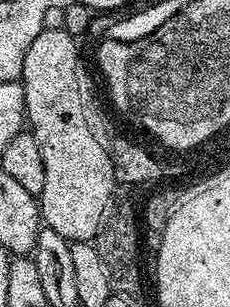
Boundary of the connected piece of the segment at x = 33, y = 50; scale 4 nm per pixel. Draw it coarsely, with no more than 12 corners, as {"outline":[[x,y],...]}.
{"outline":[[76,37],[25,53],[26,123],[41,146],[41,220],[91,242],[111,168],[81,114]]}

